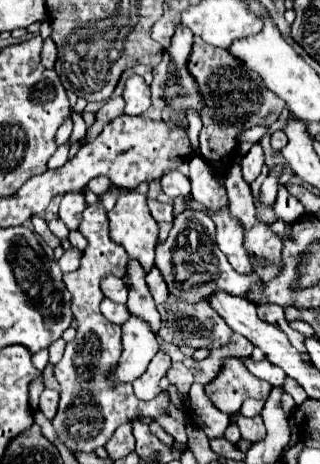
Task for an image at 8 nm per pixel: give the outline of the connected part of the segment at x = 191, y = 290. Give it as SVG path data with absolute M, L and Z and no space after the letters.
M184 210L174 220L166 242L156 246L156 268L168 284L168 292L188 304L208 302L208 298L220 290L248 298L250 290L260 284L258 274L242 276L230 268L226 256L222 256L218 244L214 244L214 222L206 214L192 210Z

